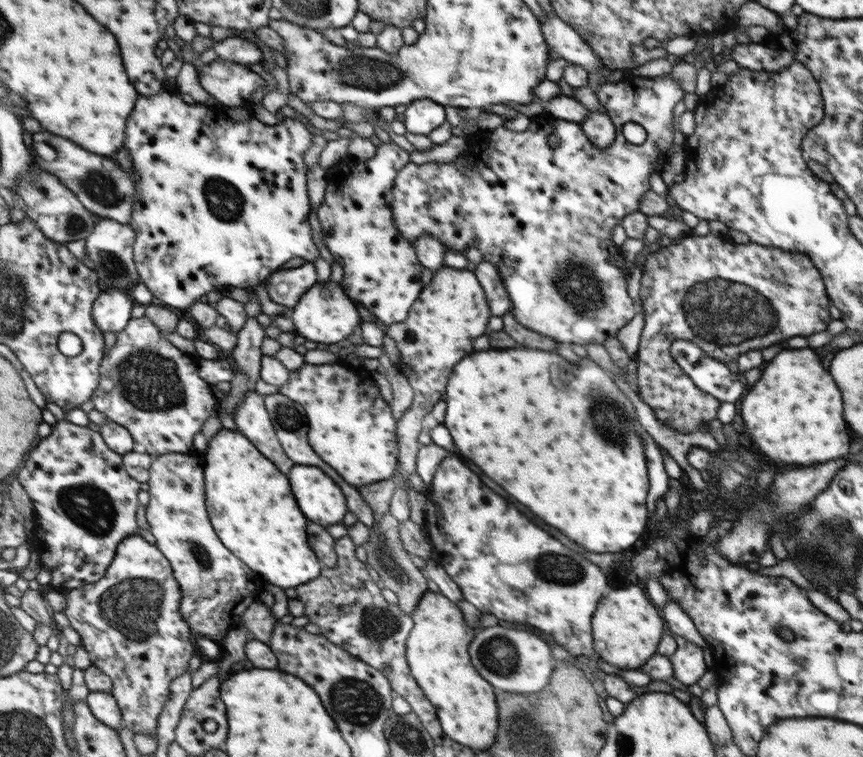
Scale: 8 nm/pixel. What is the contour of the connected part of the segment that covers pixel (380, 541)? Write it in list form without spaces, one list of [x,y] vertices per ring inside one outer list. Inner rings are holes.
[[[389,512],[384,514],[378,522],[372,526],[369,540],[362,544],[368,556],[368,563],[380,576],[383,581],[382,588],[388,588],[397,594],[397,605],[406,613],[412,614],[421,596],[429,590],[427,586],[427,577],[424,576],[411,560],[408,551],[405,550],[399,532],[400,522]]]

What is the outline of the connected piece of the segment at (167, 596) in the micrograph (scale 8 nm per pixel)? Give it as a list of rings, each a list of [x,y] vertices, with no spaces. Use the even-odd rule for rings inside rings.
[[[140,534],[129,536],[124,538],[122,542],[118,543],[116,548],[116,554],[113,561],[110,563],[108,569],[104,573],[104,576],[96,582],[90,583],[89,585],[81,586],[77,589],[70,589],[70,592],[65,595],[67,600],[66,608],[63,613],[68,617],[70,626],[79,632],[81,636],[81,645],[88,651],[90,660],[92,661],[91,666],[99,668],[104,674],[107,674],[113,683],[111,694],[117,701],[118,706],[122,714],[124,724],[134,734],[151,734],[151,736],[157,735],[158,717],[162,715],[162,706],[166,705],[168,701],[168,695],[170,695],[170,683],[175,678],[182,676],[188,666],[190,666],[190,660],[192,656],[199,656],[199,661],[202,659],[202,653],[198,649],[198,646],[190,640],[190,627],[188,623],[182,618],[179,606],[181,606],[181,587],[179,582],[174,578],[173,570],[169,560],[165,557],[165,554],[152,546],[152,543],[148,540],[144,540],[144,537]],[[102,654],[112,654],[114,656],[114,664],[104,664],[104,656]]]

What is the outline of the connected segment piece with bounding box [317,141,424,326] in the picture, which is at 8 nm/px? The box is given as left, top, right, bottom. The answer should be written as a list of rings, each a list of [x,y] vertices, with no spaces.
[[[394,141],[380,143],[375,155],[365,161],[347,156],[342,161],[342,170],[350,166],[350,172],[332,180],[336,190],[340,192],[325,192],[324,200],[317,210],[318,219],[322,226],[324,244],[335,258],[335,262],[344,270],[341,287],[345,290],[352,302],[359,302],[377,317],[378,322],[384,325],[393,325],[402,322],[410,312],[414,301],[422,292],[422,265],[413,244],[408,243],[396,229],[392,217],[391,190],[398,171],[410,162],[410,153],[398,146]]]

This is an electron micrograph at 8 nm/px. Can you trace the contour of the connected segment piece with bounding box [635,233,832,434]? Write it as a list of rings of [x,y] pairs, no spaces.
[[[710,233],[707,236],[697,236],[696,234],[690,234],[674,241],[670,246],[665,247],[662,251],[651,253],[648,252],[646,262],[642,266],[642,280],[639,296],[643,304],[644,310],[644,326],[641,332],[641,340],[636,355],[637,366],[637,379],[639,385],[639,394],[641,399],[654,411],[654,416],[661,420],[664,424],[671,426],[674,430],[682,432],[684,434],[694,433],[701,424],[707,424],[710,420],[716,418],[716,412],[721,402],[711,394],[704,392],[701,388],[698,388],[692,379],[682,370],[682,367],[671,357],[671,345],[676,340],[686,340],[693,344],[696,344],[702,351],[708,356],[728,364],[732,360],[736,360],[740,355],[746,354],[748,350],[758,350],[758,348],[766,348],[778,340],[786,340],[794,334],[800,336],[810,336],[816,334],[816,332],[822,332],[826,330],[828,322],[832,320],[830,313],[828,313],[828,307],[831,305],[831,300],[827,295],[825,284],[820,276],[820,272],[816,270],[814,264],[810,260],[807,254],[799,252],[790,252],[782,249],[774,249],[772,247],[766,247],[757,245],[756,243],[748,244],[735,244],[730,239],[726,239],[720,236],[715,236]]]

